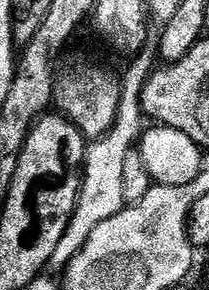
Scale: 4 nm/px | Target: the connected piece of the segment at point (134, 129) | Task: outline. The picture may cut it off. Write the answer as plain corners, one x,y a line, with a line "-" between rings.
144,46
138,55
130,60
131,68
121,75
121,90
119,93
119,108
115,124
111,132
102,139
94,140
88,146
87,160
83,166
83,184
79,200
75,206
73,217
69,221
69,229
65,229
65,237
57,244
57,253
53,253
50,270
62,272
81,253
85,241
101,225
101,221
109,221
119,211
123,210
125,202
122,195
122,177
124,176
125,155
138,144
145,130
145,112
141,105
141,93
145,89
147,79
157,67
157,51
154,46

